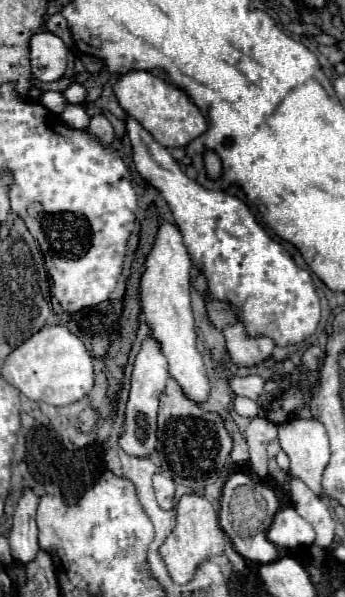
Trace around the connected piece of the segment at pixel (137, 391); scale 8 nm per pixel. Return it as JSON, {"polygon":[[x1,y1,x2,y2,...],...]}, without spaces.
{"polygon":[[149,333,143,339,143,345,135,357,133,363,133,375,131,375,131,391,129,401,125,409,125,435,121,437,119,445,129,455,149,455,155,449,155,433,157,433,157,409,159,409,159,395,165,391,165,383,169,379,167,371,167,357,163,355,159,341]]}

